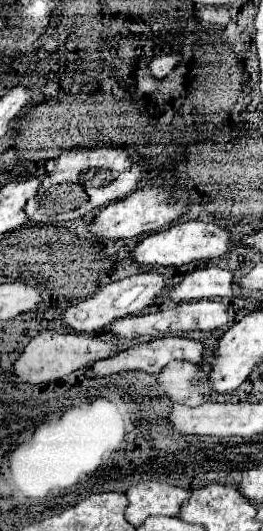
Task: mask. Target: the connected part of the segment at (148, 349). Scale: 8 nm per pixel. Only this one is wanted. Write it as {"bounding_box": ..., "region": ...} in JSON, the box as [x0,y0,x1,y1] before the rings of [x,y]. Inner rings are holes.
{"bounding_box":[87,336,205,378],"region":[[[163,336],[157,340],[149,340],[149,342],[137,342],[135,346],[129,346],[127,350],[117,352],[115,356],[103,358],[99,362],[95,362],[89,370],[87,376],[89,378],[103,378],[103,376],[111,376],[111,374],[119,374],[119,372],[129,372],[129,370],[137,370],[137,372],[147,372],[147,374],[157,374],[159,370],[163,370],[163,366],[167,366],[173,360],[181,360],[181,362],[203,362],[205,358],[205,350],[203,344],[189,340],[189,338],[179,338],[179,336]]]}

